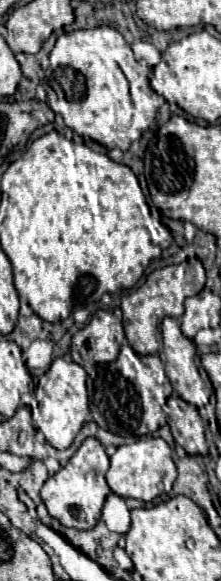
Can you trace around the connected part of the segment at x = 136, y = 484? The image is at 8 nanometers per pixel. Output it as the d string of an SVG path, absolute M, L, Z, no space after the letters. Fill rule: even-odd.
M142 438L132 444L120 446L110 456L110 470L106 472L106 482L114 494L142 502L150 502L162 492L170 492L174 480L176 480L176 464L172 460L170 446L162 438Z

